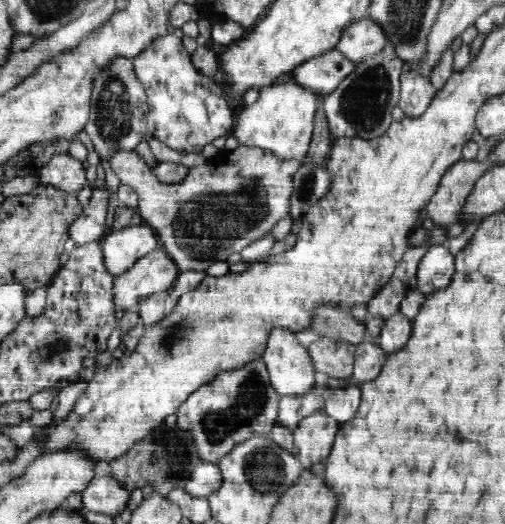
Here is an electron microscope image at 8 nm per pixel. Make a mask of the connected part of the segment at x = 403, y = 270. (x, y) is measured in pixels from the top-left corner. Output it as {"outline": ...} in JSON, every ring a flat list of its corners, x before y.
{"outline":[[429,243,411,245,405,249,402,259,395,267,389,282,379,290,377,296,367,302,367,314,380,314,387,319,392,314,400,312,401,301,411,292,417,291,417,270,419,262,427,250]]}

